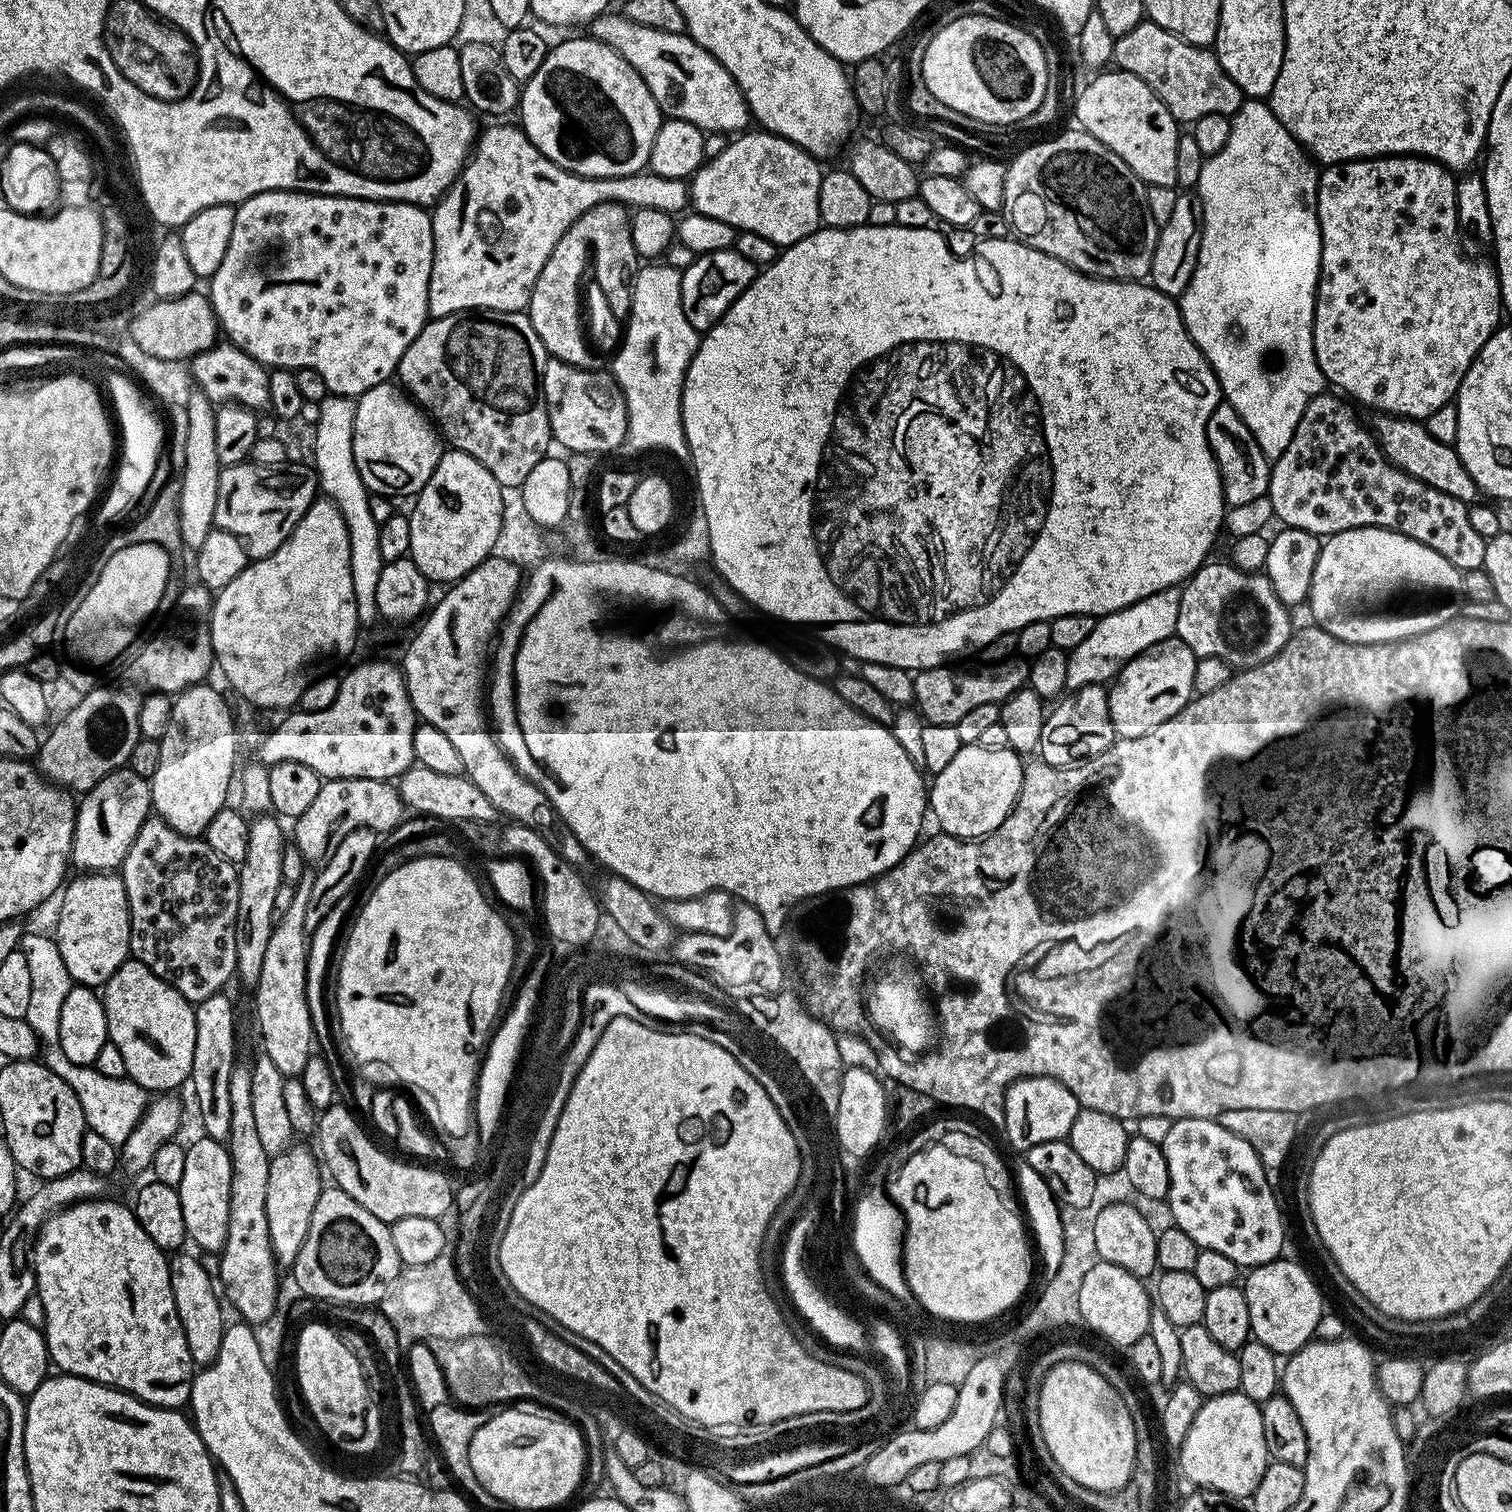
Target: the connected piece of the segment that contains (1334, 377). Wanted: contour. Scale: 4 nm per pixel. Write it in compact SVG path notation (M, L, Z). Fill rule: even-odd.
M1411 154L1377 156L1363 160L1346 160L1343 164L1330 164L1318 176L1316 213L1320 219L1320 280L1316 283L1316 313L1312 323L1312 337L1316 361L1325 381L1329 385L1337 384L1341 393L1349 392L1344 394L1353 401L1361 400L1362 403L1377 408L1377 413L1405 418L1428 417L1434 410L1438 410L1438 406L1449 403L1455 397L1466 370L1501 323L1500 277L1495 267L1489 261L1487 264L1484 260L1467 260L1460 253L1460 244L1456 241L1458 225L1456 180L1453 173L1434 160Z

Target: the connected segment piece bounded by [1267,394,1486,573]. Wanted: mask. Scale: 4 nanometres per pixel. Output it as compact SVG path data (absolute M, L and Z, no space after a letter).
M1318 395L1312 399L1310 406L1306 406L1302 422L1298 422L1294 438L1290 438L1290 446L1286 446L1286 450L1271 465L1272 477L1267 496L1272 503L1275 519L1281 520L1281 525L1313 532L1321 538L1351 528L1389 528L1391 532L1400 532L1411 540L1430 546L1430 550L1442 554L1442 558L1459 568L1461 573L1483 568L1486 541L1470 526L1468 505L1394 467L1384 457L1375 435L1365 425L1365 429L1360 425L1355 410L1351 408L1353 405L1339 395L1328 395Z

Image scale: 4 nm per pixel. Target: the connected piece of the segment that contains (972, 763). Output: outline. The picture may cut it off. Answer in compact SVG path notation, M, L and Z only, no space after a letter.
M965 744L958 755L946 766L946 770L935 773L926 800L930 812L936 815L940 828L952 836L972 840L975 836L986 838L1012 812L1020 797L1024 777L1025 761L1021 753L1006 747L1002 750L985 750L977 744Z

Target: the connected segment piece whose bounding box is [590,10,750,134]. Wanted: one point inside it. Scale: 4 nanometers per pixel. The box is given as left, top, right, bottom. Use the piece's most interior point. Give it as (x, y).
(689, 84)

